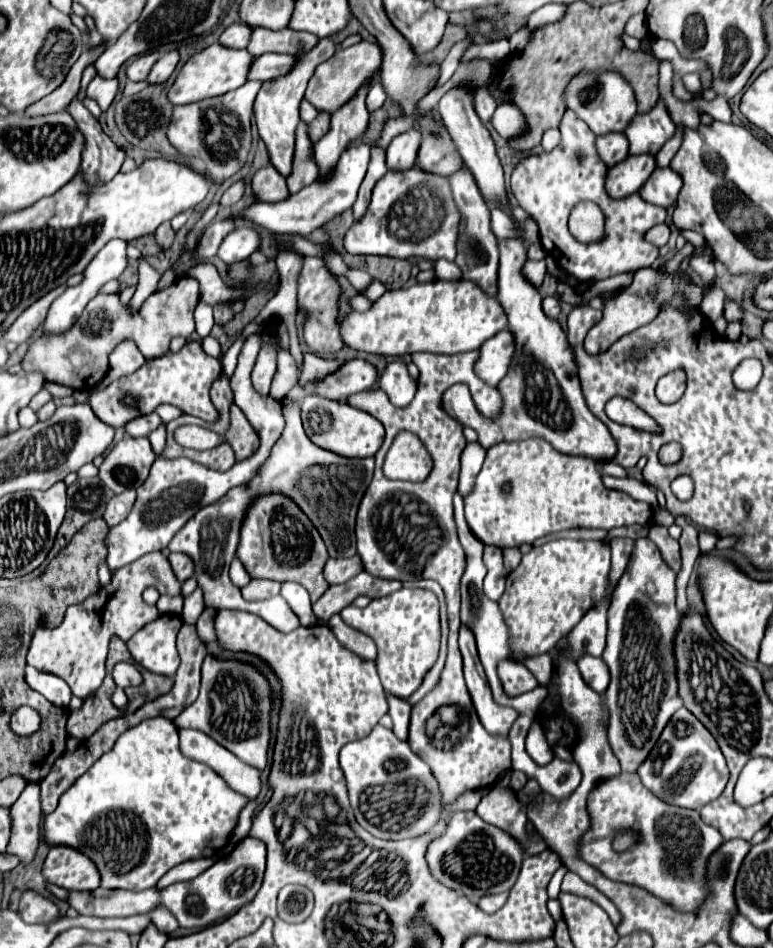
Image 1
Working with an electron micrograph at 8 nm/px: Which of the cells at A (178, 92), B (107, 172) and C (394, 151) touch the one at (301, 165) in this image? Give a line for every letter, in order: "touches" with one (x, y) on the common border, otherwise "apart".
A: apart
B: apart
C: apart

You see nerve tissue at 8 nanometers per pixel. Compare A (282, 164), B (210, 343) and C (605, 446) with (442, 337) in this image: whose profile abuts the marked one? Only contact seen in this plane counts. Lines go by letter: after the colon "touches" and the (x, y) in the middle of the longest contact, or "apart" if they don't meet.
A: apart
B: apart
C: touches (503, 308)

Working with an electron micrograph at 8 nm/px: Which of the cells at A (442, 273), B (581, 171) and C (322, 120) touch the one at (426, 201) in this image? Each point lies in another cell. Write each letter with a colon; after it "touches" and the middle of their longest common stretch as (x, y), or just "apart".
A: touches (444, 259)
B: apart
C: apart

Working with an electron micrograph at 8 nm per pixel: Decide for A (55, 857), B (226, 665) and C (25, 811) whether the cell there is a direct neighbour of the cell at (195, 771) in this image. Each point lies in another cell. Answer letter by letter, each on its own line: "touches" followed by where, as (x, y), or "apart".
A: touches (85, 856)
B: touches (175, 725)
C: touches (42, 827)

